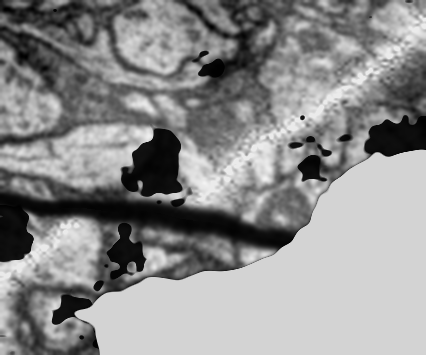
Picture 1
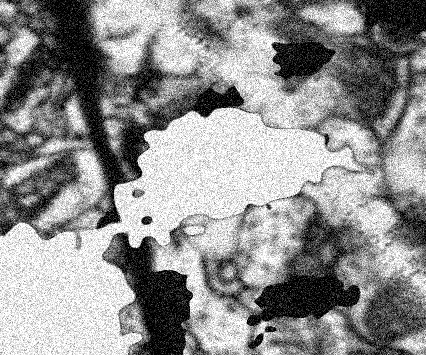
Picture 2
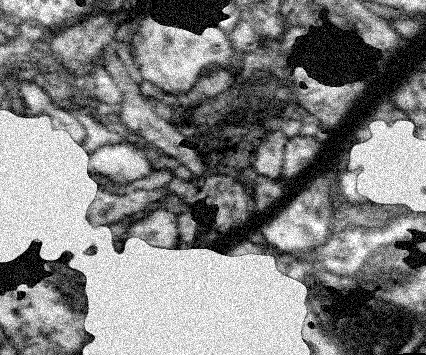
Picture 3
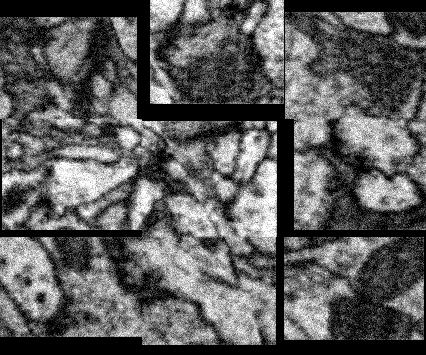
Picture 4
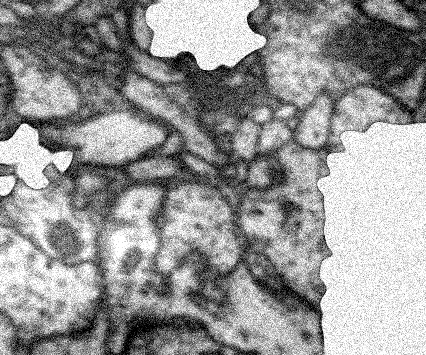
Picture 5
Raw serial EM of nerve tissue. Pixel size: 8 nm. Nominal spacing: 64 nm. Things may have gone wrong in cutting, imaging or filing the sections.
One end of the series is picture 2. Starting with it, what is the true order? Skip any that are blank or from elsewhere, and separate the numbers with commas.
2, 4, 3, 5, 1

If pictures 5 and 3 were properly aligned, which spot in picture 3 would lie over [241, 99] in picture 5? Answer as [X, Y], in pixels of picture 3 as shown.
[276, 110]

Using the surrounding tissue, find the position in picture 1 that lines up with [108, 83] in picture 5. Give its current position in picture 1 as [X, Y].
[90, 94]

